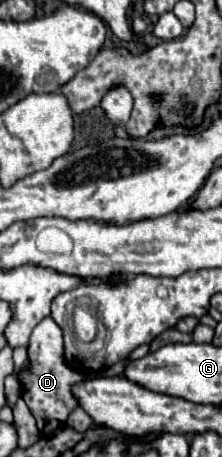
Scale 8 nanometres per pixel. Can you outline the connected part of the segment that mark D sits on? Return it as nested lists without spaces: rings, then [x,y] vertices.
[[[52,317],[42,319],[30,337],[30,345],[28,345],[28,359],[30,359],[30,367],[26,371],[20,373],[20,383],[22,383],[22,397],[26,401],[26,405],[30,407],[32,415],[38,421],[38,429],[44,435],[50,435],[52,431],[60,429],[66,421],[66,415],[70,415],[70,411],[74,411],[74,407],[78,405],[76,399],[70,393],[70,385],[82,381],[84,377],[80,373],[74,373],[66,363],[64,363],[64,347],[62,347],[62,331],[60,327],[54,323]]]

